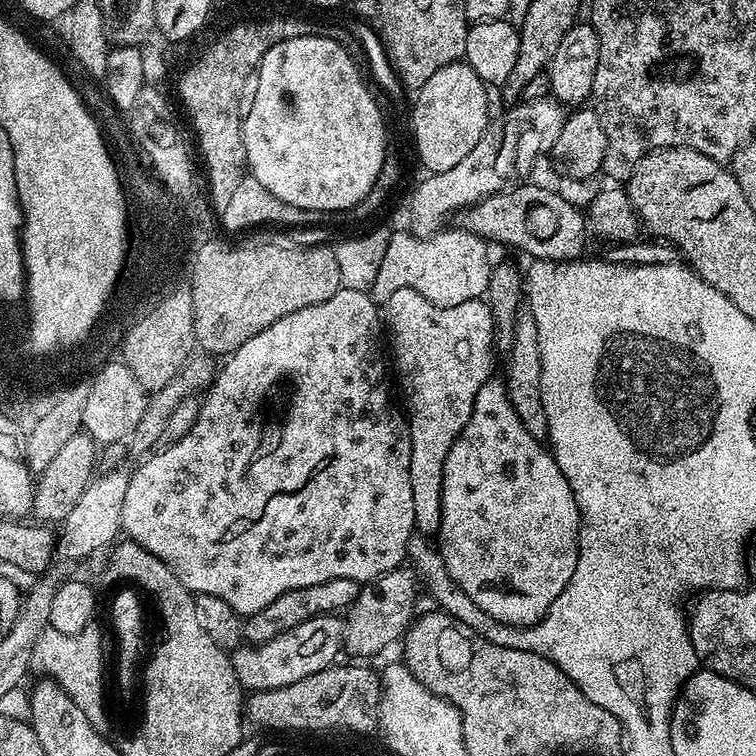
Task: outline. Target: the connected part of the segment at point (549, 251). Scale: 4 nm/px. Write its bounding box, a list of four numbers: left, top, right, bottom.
[458,182,590,262]

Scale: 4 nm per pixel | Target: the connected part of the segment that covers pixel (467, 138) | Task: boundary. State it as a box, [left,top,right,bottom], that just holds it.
[412,62,490,173]

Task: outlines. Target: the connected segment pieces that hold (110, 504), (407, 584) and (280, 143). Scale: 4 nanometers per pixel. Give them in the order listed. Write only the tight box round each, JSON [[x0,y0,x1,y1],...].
[[56,463,132,560],[343,566,418,658],[244,36,386,212]]

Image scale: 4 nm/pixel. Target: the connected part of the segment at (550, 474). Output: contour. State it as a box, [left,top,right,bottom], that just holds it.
[438,379,580,628]

